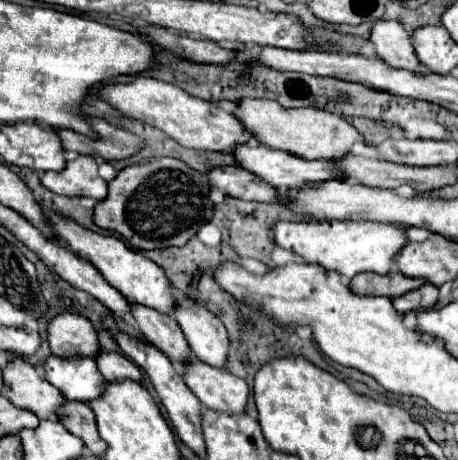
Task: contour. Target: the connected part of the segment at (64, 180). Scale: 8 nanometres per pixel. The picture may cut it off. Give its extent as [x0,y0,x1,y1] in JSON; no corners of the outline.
[41,155,107,199]

